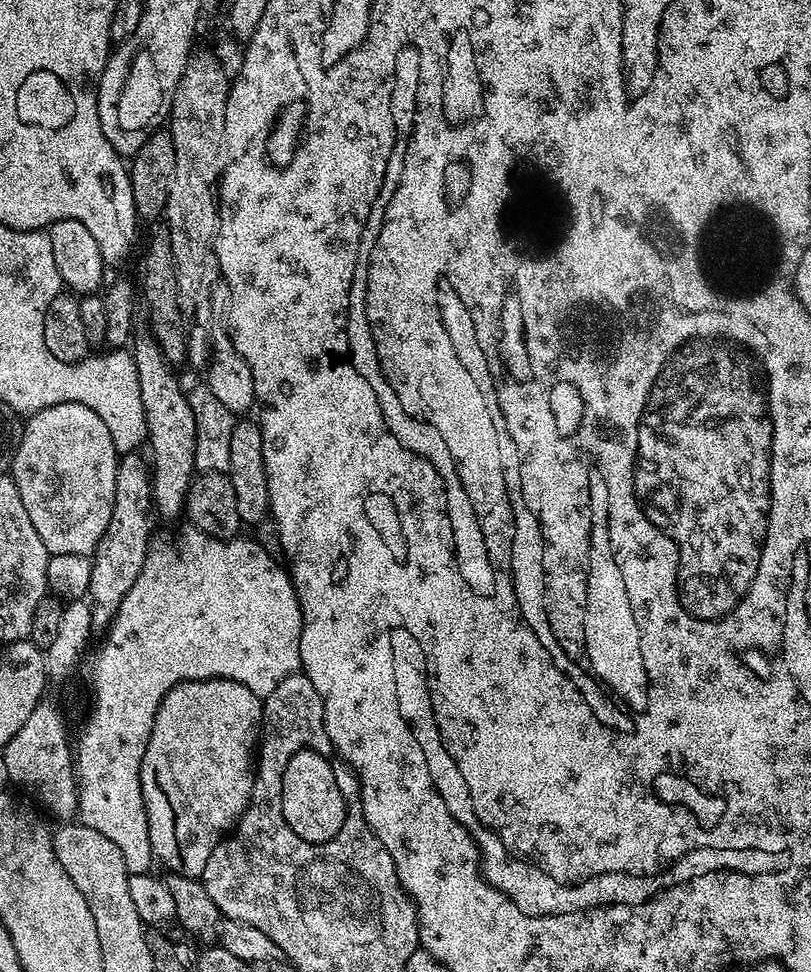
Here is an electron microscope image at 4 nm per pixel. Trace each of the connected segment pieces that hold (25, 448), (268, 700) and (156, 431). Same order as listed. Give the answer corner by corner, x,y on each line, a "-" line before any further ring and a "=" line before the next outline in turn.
74,402
44,408
40,412
31,413
27,420
20,434
20,442
16,445
16,453
10,469
12,480
18,486
18,498
22,498
22,506
26,506
26,514
30,517
30,523
33,524
34,530
38,530
38,538
42,538
42,546
46,546
49,554
78,554
91,557
102,534
106,534
106,526
110,526
110,514
114,514
114,478
116,477
118,453
110,430
106,426
106,422
102,422
102,418
98,418
98,414
94,414
94,410
90,410
90,406
82,406
=
303,674
287,676
278,682
278,690
263,697
264,719
262,721
262,735
258,741
258,763
254,768
252,788
266,788
266,796
280,794
284,767
290,762
294,753
303,748
313,750
328,750
332,748
330,738
324,729
324,703
314,690
314,682
=
151,334
137,335
130,351
138,370
138,386
142,390
142,406
148,434
147,447
152,447
152,499
157,513
172,520
183,513
188,499
188,488
194,479
196,463
194,446
196,445
196,423
194,410
190,410
187,391
180,389
180,380
176,377
173,361
167,360

